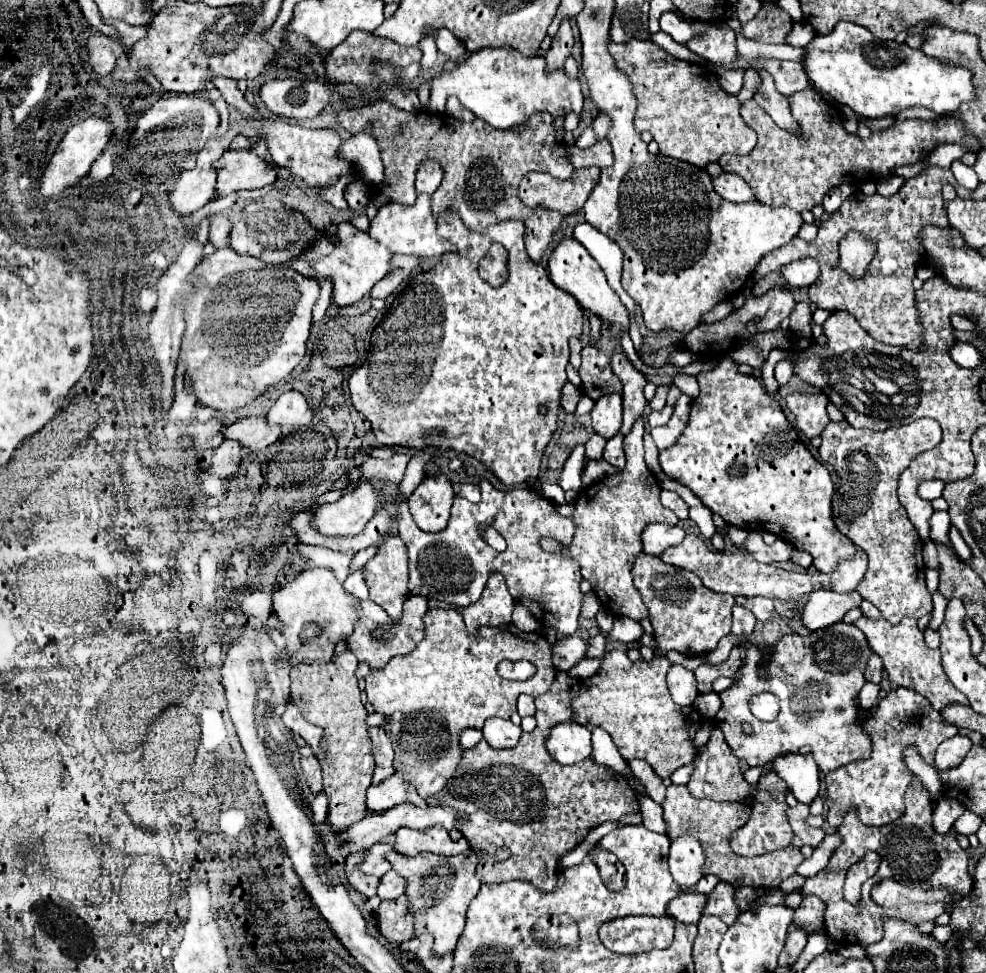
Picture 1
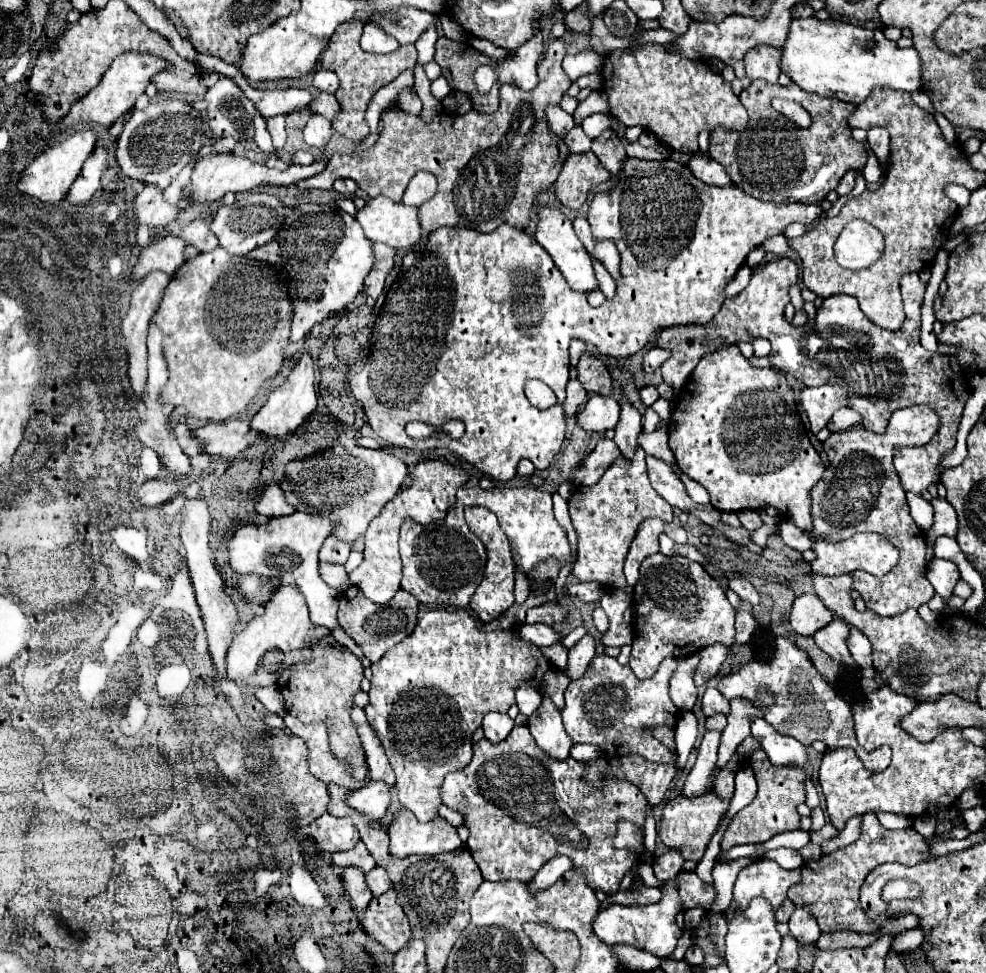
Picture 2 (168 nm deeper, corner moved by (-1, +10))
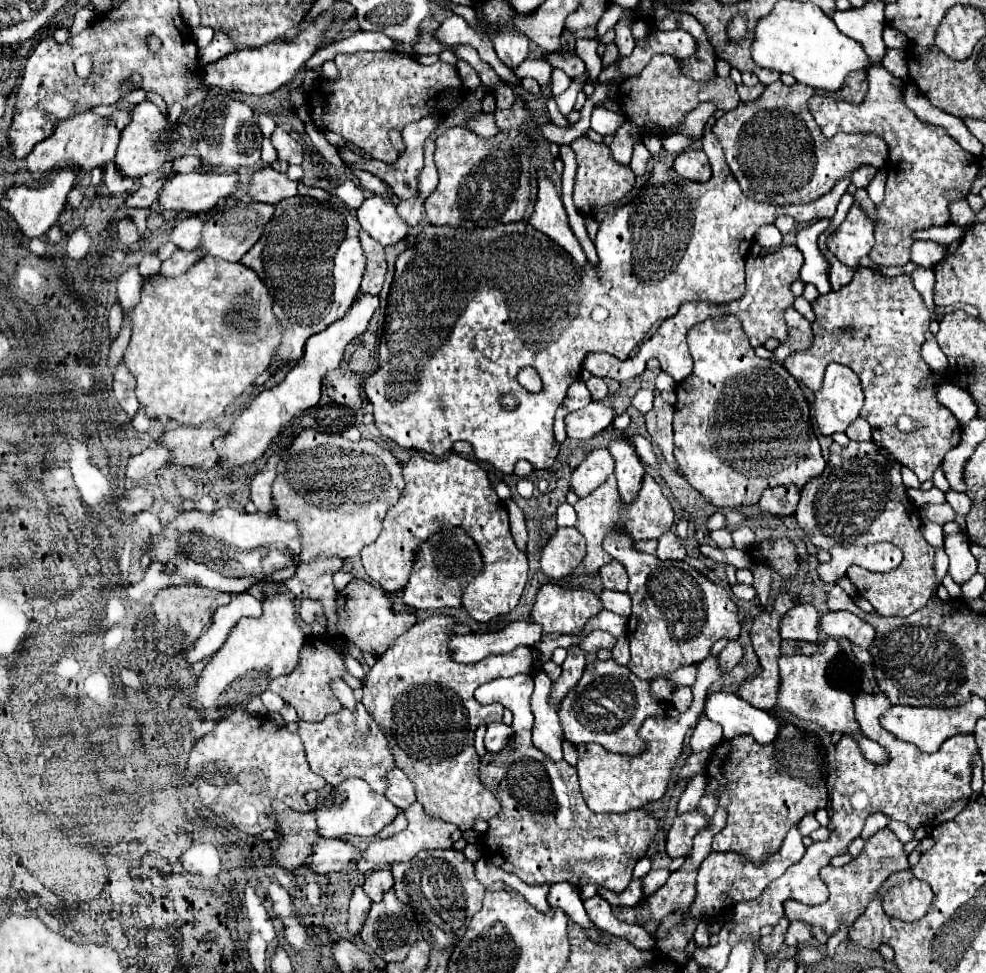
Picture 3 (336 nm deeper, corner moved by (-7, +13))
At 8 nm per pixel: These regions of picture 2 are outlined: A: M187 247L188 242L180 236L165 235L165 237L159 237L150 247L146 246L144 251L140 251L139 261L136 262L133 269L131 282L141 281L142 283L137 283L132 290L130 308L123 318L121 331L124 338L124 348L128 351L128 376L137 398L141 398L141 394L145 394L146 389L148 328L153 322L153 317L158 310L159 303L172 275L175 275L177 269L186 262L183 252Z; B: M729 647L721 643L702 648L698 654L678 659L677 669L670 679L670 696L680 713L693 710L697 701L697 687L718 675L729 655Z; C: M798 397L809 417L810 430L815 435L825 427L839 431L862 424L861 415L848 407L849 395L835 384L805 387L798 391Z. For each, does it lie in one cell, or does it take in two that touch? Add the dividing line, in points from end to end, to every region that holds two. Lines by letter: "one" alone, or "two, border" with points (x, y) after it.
A: two, border (171, 275), (157, 269), (149, 272), (140, 280)
B: two, border (697, 654), (698, 663), (692, 676), (693, 682), (697, 686)
C: two, border (847, 407), (840, 407), (830, 417), (826, 426)

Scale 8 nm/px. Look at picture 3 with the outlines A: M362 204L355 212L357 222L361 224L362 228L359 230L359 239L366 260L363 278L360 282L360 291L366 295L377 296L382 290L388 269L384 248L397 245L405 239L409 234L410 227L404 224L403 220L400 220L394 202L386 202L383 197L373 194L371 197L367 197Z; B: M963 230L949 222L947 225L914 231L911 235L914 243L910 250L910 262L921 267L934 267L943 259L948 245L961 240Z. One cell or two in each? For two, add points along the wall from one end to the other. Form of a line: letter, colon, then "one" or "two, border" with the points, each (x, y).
A: two, border (362, 227), (373, 238), (383, 248)
B: two, border (914, 241), (931, 240), (945, 248)

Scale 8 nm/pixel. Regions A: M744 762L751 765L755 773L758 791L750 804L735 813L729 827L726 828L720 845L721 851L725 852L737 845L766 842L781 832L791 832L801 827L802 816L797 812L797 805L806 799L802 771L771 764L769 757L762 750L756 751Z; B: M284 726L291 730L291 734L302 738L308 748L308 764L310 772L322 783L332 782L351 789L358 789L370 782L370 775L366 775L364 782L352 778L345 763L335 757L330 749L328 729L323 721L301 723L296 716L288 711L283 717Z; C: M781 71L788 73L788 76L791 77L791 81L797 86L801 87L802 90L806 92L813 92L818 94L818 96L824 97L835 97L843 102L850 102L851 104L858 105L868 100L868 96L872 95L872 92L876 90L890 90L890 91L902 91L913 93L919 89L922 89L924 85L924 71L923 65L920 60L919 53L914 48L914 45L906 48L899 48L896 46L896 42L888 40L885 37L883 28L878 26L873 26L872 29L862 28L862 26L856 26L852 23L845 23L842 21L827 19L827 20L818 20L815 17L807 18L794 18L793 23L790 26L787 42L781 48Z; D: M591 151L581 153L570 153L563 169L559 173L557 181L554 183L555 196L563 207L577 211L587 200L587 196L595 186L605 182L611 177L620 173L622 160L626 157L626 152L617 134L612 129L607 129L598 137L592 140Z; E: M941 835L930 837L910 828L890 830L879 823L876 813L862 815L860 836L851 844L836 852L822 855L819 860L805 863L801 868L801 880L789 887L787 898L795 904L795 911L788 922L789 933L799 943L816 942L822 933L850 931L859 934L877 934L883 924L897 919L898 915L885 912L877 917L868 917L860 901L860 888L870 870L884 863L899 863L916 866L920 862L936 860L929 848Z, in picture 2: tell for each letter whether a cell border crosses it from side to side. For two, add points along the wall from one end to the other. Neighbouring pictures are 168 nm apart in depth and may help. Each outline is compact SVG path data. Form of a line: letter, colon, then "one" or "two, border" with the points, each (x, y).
A: one
B: one
C: one
D: two, border (590, 151), (596, 155), (600, 163), (612, 176)
E: two, border (796, 906), (807, 903), (816, 918), (818, 928), (822, 932)

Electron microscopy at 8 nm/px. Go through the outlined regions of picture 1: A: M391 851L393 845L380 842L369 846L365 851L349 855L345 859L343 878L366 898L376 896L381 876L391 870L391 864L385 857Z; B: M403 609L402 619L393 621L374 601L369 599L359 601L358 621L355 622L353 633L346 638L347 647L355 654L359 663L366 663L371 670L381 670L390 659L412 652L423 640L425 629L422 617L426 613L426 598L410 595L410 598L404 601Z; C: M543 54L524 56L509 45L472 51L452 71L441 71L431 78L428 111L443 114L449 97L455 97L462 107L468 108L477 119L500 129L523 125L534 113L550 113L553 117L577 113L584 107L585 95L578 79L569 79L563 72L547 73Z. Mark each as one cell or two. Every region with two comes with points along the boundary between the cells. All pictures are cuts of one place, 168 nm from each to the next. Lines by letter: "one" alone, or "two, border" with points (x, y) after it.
A: two, border (364, 851), (359, 868), (367, 874), (375, 875), (379, 879)
B: one
C: one

